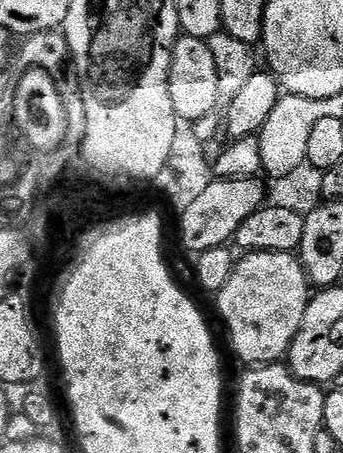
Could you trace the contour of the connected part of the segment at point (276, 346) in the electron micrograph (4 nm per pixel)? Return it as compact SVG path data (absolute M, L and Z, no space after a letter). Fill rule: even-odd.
M253 251L238 260L225 285L217 292L219 315L227 326L231 347L243 365L262 365L280 362L291 350L291 342L303 327L307 304L313 294L307 281L303 264L292 253L273 253L272 251Z

